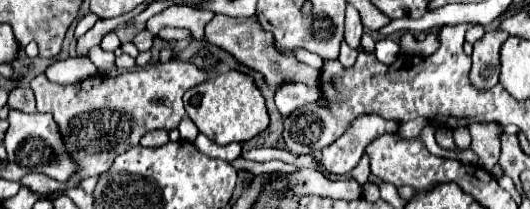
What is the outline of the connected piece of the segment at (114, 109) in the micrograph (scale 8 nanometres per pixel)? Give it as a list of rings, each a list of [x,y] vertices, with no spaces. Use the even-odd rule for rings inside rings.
[[[177,59],[149,65],[139,71],[119,73],[117,77],[95,75],[95,79],[83,79],[83,83],[73,85],[51,83],[43,73],[37,75],[31,81],[31,89],[35,91],[37,97],[37,111],[51,113],[55,117],[61,135],[65,139],[67,151],[81,165],[81,171],[67,183],[49,179],[43,173],[31,173],[21,179],[21,185],[29,187],[35,193],[53,193],[57,189],[75,187],[77,179],[109,171],[115,157],[121,151],[139,145],[141,137],[147,131],[177,129],[181,117],[185,115],[183,107],[185,91],[203,83],[207,77],[209,73],[205,73],[191,61],[177,61]]]

